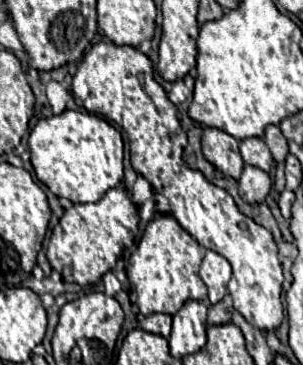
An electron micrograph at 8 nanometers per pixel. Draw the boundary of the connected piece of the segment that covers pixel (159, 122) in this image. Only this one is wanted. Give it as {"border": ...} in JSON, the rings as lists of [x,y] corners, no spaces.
{"border":[[[103,41],[93,45],[73,77],[73,97],[75,103],[89,113],[103,115],[127,133],[133,169],[143,175],[157,193],[169,199],[175,219],[199,245],[223,255],[231,263],[233,279],[227,287],[235,309],[259,331],[279,329],[283,321],[283,271],[273,235],[253,219],[247,219],[225,189],[211,185],[199,171],[183,163],[181,149],[187,145],[187,135],[179,125],[175,105],[153,79],[149,57],[135,47],[119,47]]]}

